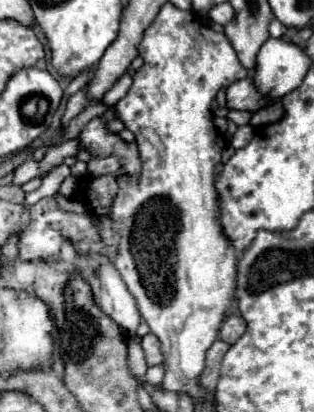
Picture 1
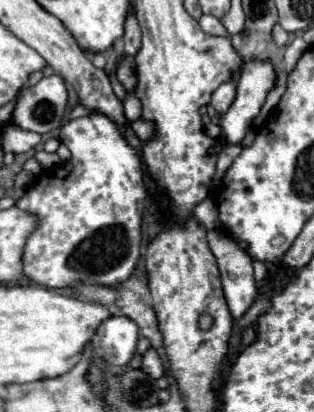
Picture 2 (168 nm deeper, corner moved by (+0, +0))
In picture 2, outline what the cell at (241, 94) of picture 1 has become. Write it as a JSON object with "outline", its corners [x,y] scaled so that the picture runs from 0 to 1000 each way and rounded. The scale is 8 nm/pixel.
{"outline":[[[723,197],[723,201],[697,206],[697,211],[678,221],[666,255],[678,255],[678,265],[685,265],[691,274],[717,274],[717,269],[729,265],[729,255],[742,250],[742,240],[748,240],[748,201]]]}

